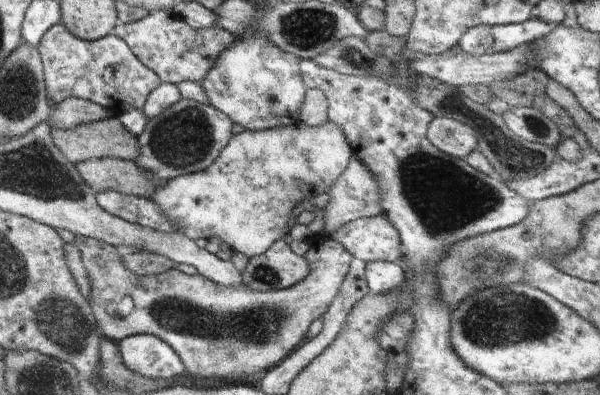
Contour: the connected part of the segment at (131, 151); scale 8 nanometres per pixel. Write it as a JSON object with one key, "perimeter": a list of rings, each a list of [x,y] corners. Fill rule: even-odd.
{"perimeter":[[[117,116],[97,122],[79,124],[71,130],[61,130],[61,128],[50,128],[52,139],[57,148],[63,152],[65,158],[69,159],[74,165],[80,164],[85,160],[103,157],[113,157],[126,161],[133,161],[139,156],[139,142],[129,130],[125,130],[123,124]]]}

